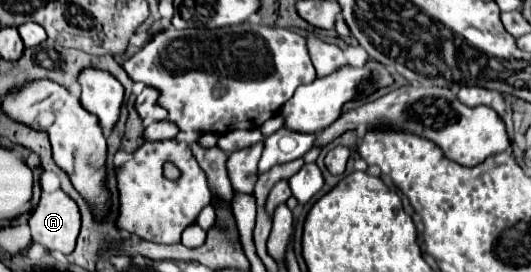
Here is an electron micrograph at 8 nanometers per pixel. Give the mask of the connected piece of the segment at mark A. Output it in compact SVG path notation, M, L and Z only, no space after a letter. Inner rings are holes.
M61 189L43 193L33 215L29 217L33 243L43 245L47 251L73 253L75 239L81 227L81 215L75 201Z

